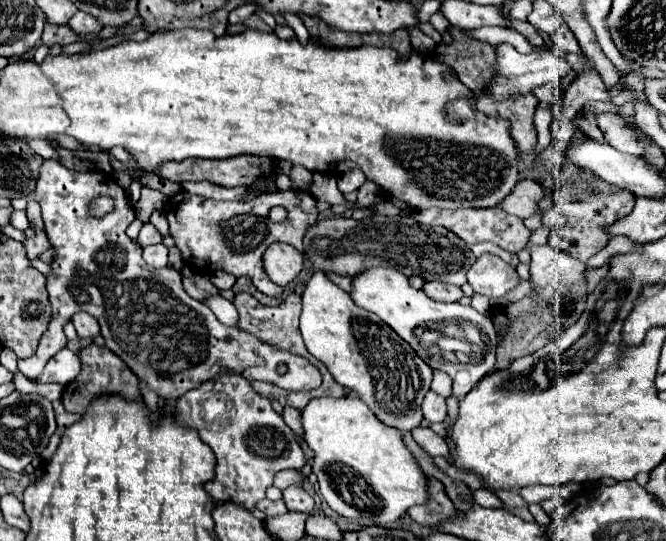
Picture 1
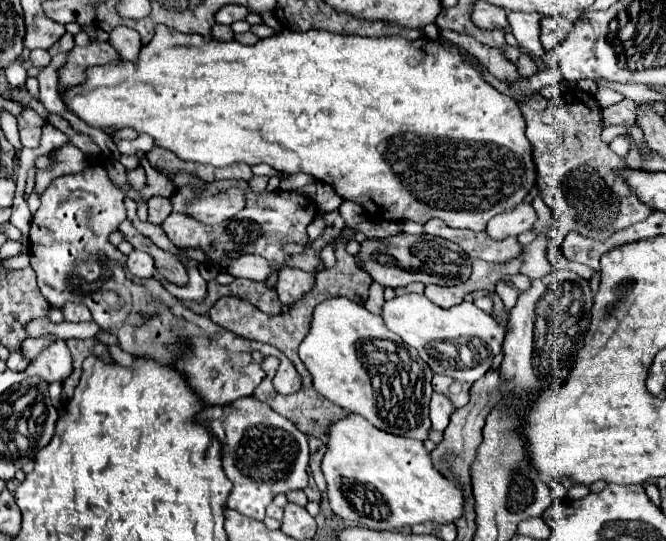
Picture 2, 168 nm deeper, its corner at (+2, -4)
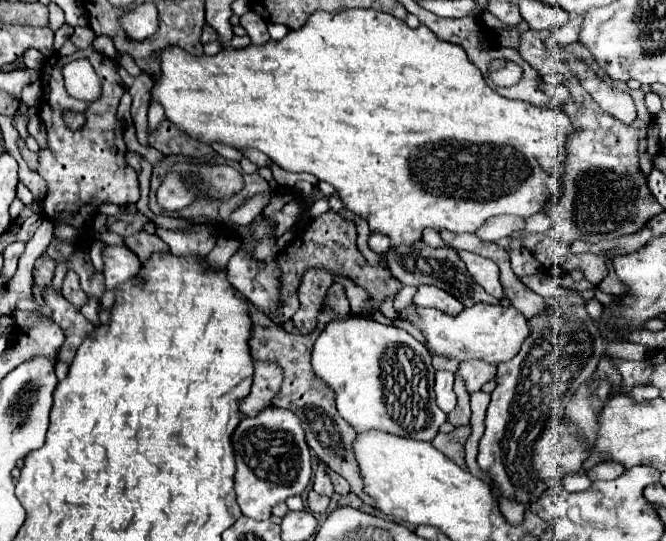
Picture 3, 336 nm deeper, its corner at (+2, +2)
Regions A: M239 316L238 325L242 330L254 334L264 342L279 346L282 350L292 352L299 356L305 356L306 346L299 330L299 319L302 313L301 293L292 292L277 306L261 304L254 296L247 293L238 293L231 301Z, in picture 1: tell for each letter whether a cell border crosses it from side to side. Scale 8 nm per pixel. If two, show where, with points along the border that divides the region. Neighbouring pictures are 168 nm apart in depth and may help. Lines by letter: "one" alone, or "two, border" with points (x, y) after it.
A: one

